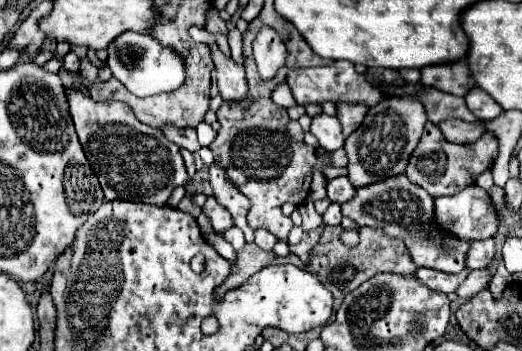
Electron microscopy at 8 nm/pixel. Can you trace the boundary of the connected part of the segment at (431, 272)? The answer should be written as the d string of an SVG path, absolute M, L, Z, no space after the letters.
M417 269L417 281L423 283L431 291L441 291L441 293L453 293L459 283L467 277L467 269L463 273L451 275L451 273L439 273L435 269Z

